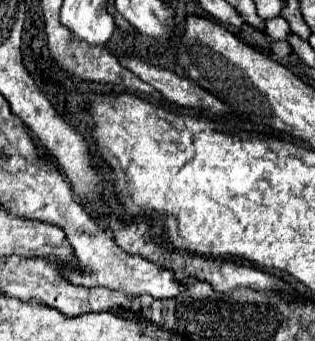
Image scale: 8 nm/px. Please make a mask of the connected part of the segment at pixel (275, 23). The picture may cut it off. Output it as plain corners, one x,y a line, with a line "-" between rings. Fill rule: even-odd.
271,18
267,20
265,24
265,34
271,38
271,40
285,40
287,34
289,34
289,24
283,20
283,18

